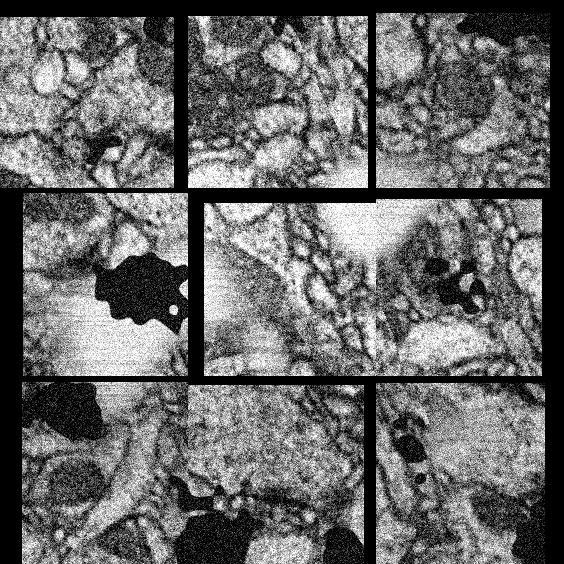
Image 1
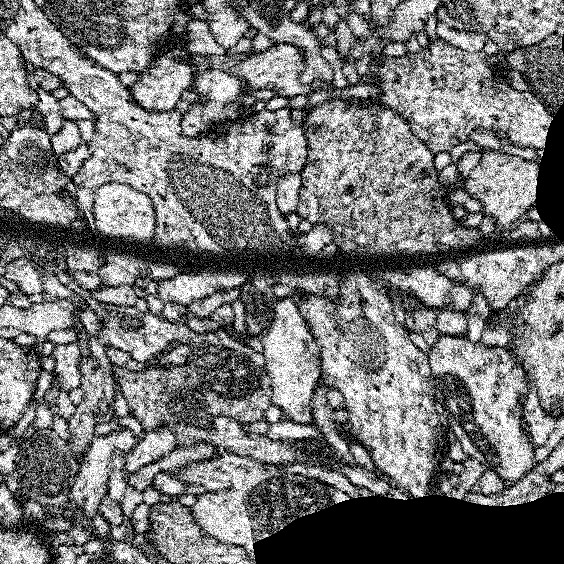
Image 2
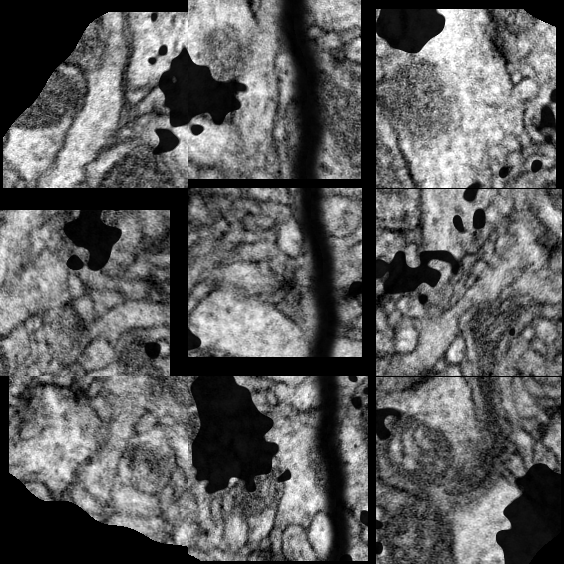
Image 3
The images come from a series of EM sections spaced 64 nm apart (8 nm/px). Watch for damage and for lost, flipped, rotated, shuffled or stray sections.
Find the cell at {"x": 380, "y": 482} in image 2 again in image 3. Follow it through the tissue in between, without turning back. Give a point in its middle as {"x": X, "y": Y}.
{"x": 114, "y": 17}

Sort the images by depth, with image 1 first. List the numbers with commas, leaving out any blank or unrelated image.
1, 2, 3

